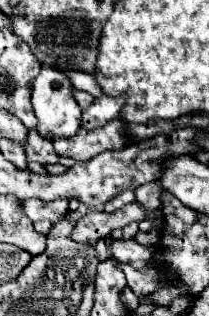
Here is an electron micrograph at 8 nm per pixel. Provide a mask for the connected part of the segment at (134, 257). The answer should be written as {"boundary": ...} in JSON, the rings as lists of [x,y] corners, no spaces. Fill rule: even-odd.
{"boundary":[[[129,239],[129,241],[113,241],[111,245],[111,251],[113,251],[113,257],[121,263],[127,263],[135,269],[143,269],[149,259],[153,257],[151,251],[143,245],[139,245],[135,239]]]}

